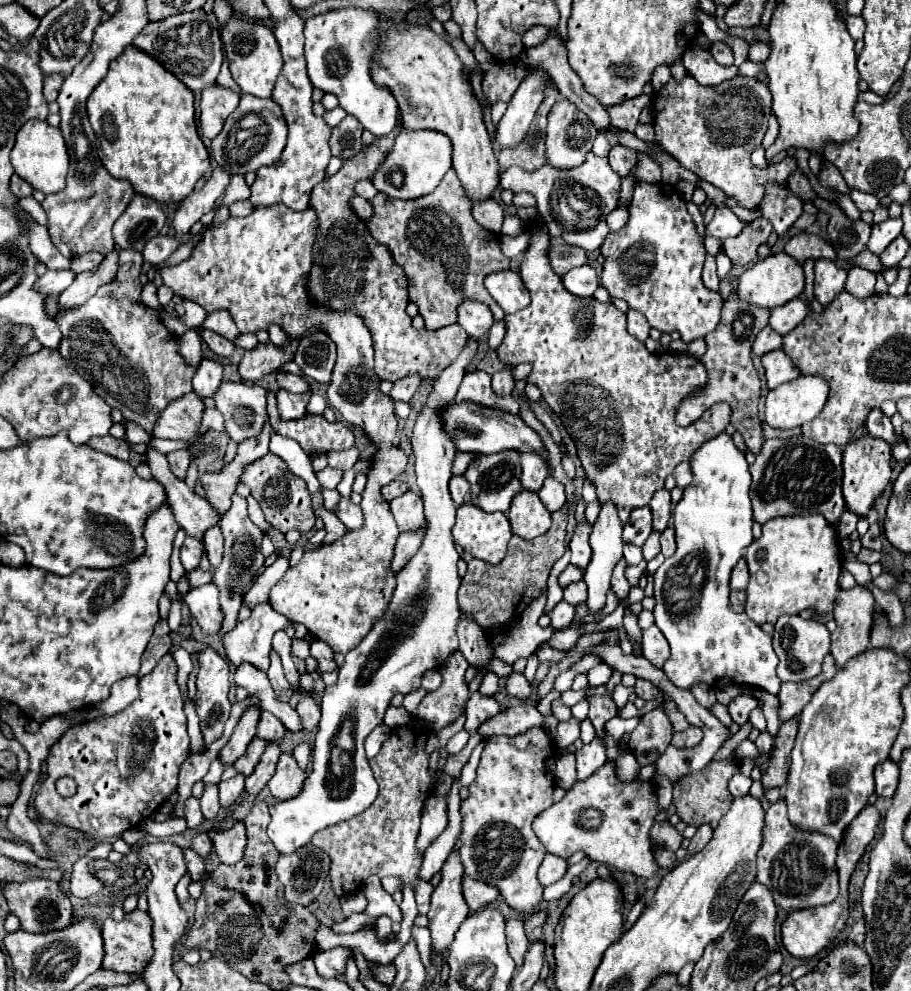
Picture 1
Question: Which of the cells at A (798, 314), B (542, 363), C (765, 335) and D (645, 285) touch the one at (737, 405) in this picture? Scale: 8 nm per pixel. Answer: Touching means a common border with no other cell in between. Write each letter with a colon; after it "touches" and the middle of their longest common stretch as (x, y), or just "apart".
A: touches (769, 317)
B: touches (706, 409)
C: touches (756, 335)
D: touches (717, 322)

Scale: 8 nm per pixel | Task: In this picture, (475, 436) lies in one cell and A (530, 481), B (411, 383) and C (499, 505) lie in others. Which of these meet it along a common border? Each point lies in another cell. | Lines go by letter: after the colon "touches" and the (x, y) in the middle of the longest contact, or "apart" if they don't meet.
A: touches (532, 451)
B: apart
C: touches (499, 451)

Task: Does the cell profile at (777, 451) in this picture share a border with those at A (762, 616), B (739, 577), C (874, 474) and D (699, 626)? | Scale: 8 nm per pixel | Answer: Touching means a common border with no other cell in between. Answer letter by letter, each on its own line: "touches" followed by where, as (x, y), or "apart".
A: touches (801, 515)
B: apart
C: touches (841, 479)
D: touches (749, 492)

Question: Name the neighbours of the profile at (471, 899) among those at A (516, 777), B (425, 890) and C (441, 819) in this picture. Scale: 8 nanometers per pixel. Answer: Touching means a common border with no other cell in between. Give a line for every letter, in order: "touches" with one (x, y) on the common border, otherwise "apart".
A: touches (484, 882)
B: apart
C: apart

